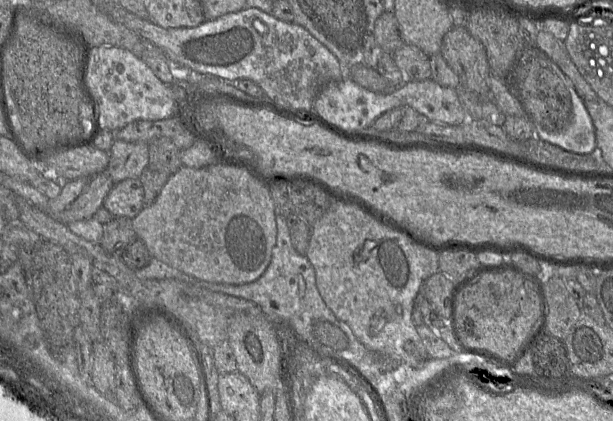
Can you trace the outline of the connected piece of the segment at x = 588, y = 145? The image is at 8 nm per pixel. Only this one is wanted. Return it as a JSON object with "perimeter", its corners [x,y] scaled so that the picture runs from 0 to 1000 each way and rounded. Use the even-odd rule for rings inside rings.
{"perimeter":[[[899,140],[897,162],[915,185],[930,221],[933,287],[923,306],[910,314],[891,309],[878,290],[871,290],[873,325],[925,359],[946,366],[969,361],[974,352],[971,304],[953,238],[941,221],[933,190]]]}

